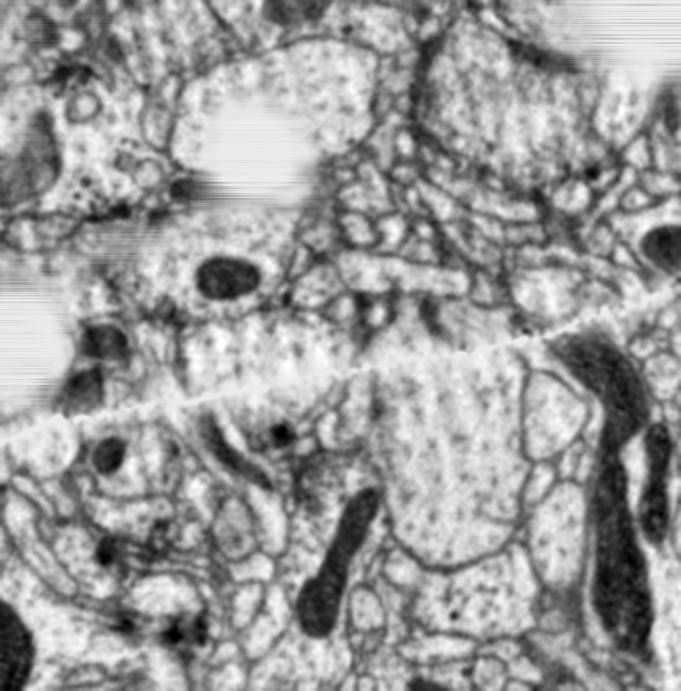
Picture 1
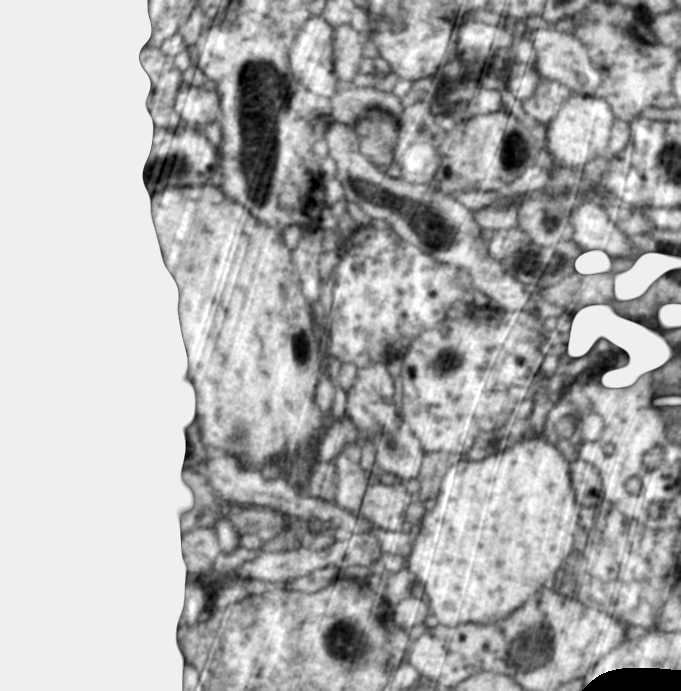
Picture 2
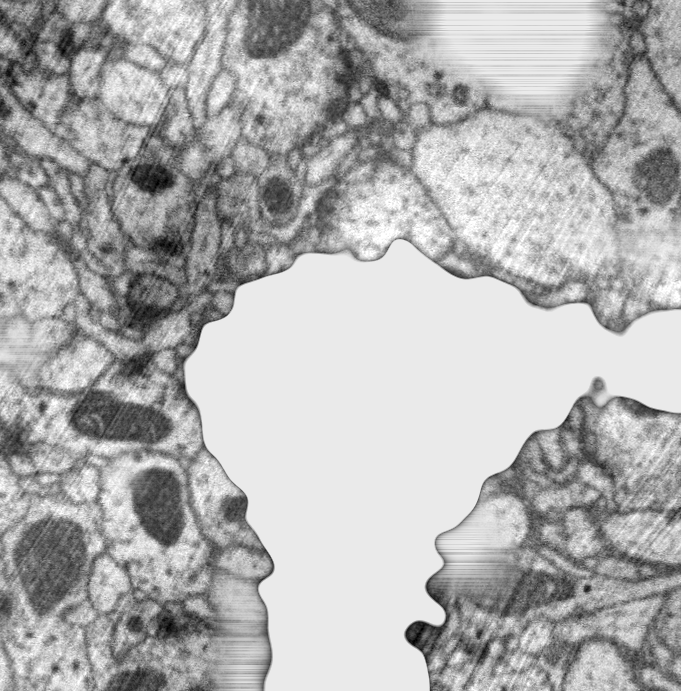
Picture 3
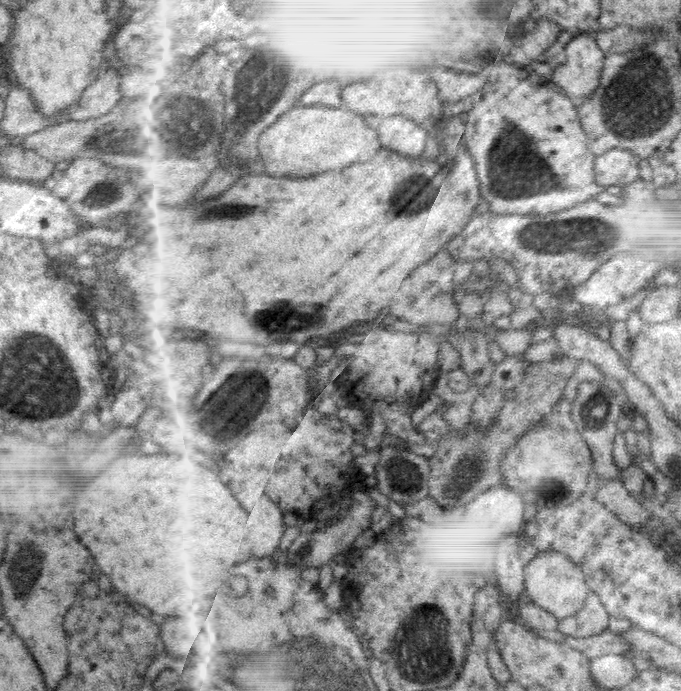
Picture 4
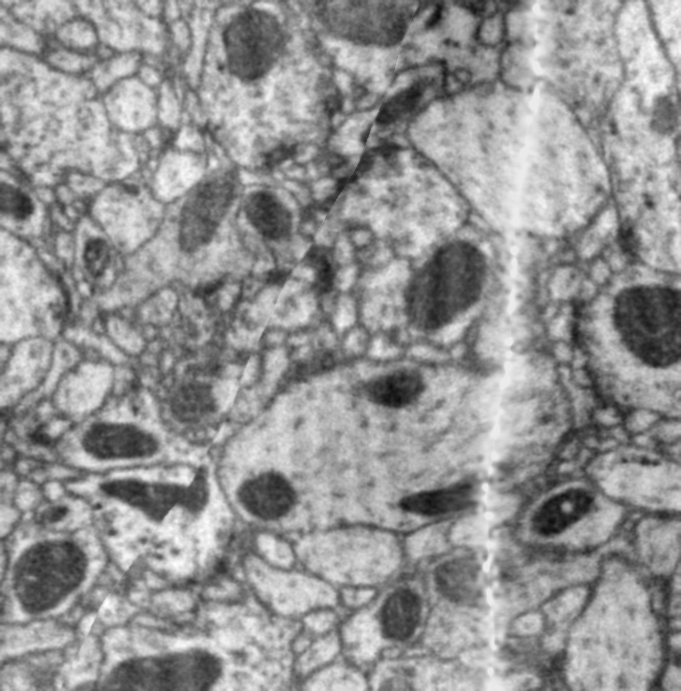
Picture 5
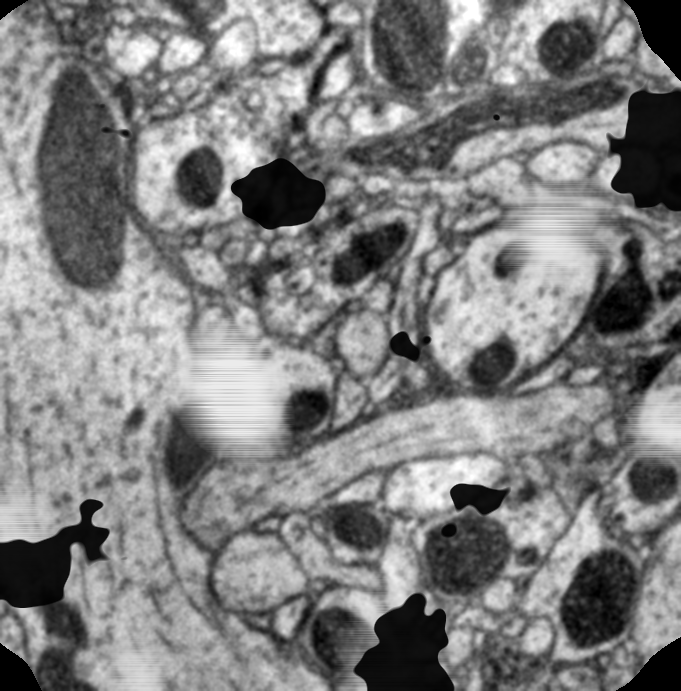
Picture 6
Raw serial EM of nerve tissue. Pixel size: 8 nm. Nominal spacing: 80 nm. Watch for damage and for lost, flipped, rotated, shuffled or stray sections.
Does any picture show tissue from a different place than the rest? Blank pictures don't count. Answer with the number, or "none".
6

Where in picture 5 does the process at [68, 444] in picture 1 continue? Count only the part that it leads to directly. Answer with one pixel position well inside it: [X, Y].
[133, 106]

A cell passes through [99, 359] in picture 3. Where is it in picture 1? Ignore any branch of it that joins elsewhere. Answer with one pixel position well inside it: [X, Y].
[260, 636]

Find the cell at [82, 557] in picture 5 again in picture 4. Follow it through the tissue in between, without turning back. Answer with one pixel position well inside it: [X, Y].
[637, 111]

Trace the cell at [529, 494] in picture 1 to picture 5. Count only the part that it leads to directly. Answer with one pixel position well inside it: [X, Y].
[278, 553]

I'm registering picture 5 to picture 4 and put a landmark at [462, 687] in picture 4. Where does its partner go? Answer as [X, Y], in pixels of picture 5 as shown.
[215, 8]

